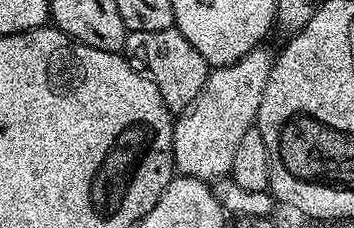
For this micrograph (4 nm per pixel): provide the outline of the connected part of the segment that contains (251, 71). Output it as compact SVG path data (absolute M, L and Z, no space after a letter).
M260 44L233 64L214 67L197 100L174 119L173 156L180 175L204 180L218 180L230 175L233 156L245 132L256 125L261 96L265 96L265 84L269 84L273 54L265 47Z

